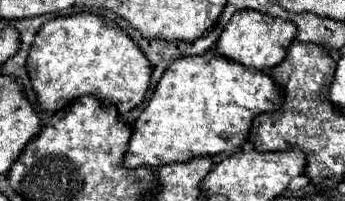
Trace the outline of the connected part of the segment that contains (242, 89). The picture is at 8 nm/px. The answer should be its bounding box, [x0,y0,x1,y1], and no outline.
[124,50,282,168]

